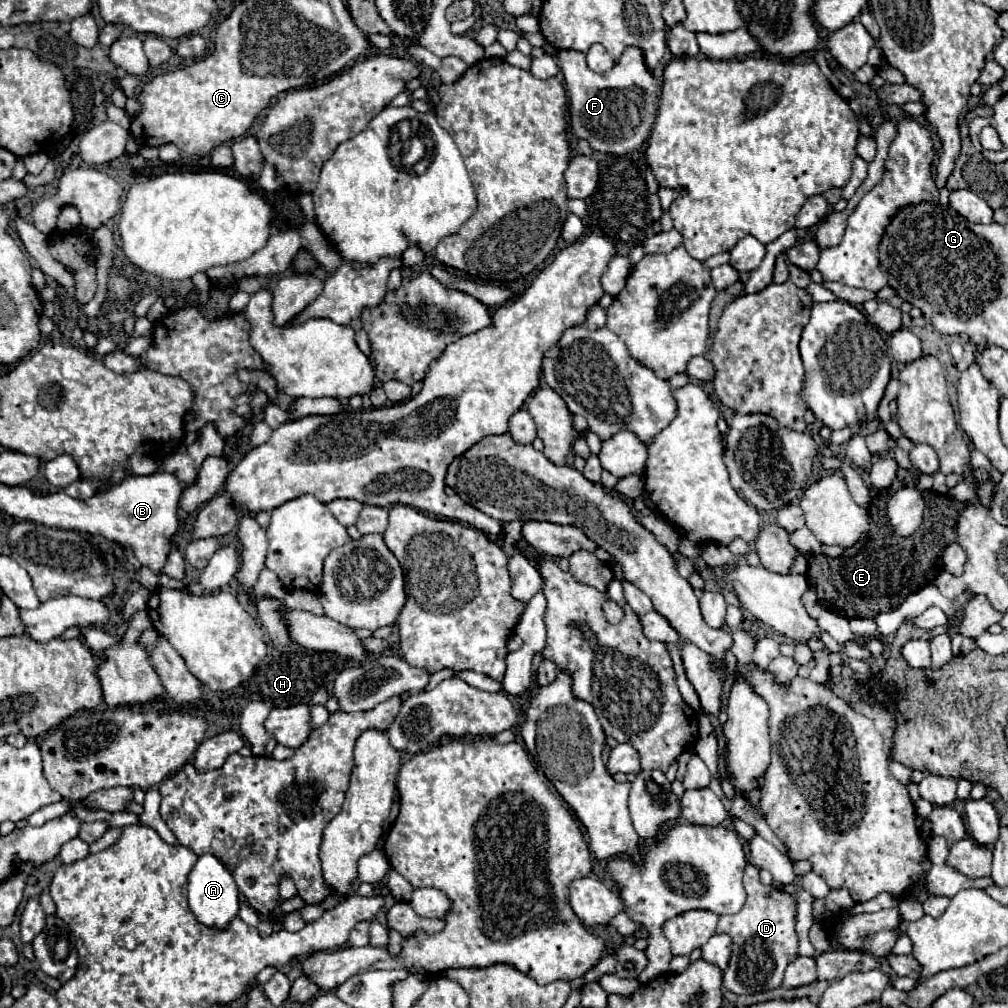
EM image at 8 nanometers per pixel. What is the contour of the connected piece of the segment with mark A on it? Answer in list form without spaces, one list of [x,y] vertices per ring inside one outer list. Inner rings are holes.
[[[201,855],[197,859],[193,871],[189,873],[187,899],[195,919],[209,929],[227,929],[239,913],[239,891],[237,891],[235,879],[229,873],[229,869],[225,869],[225,865],[213,855]]]

